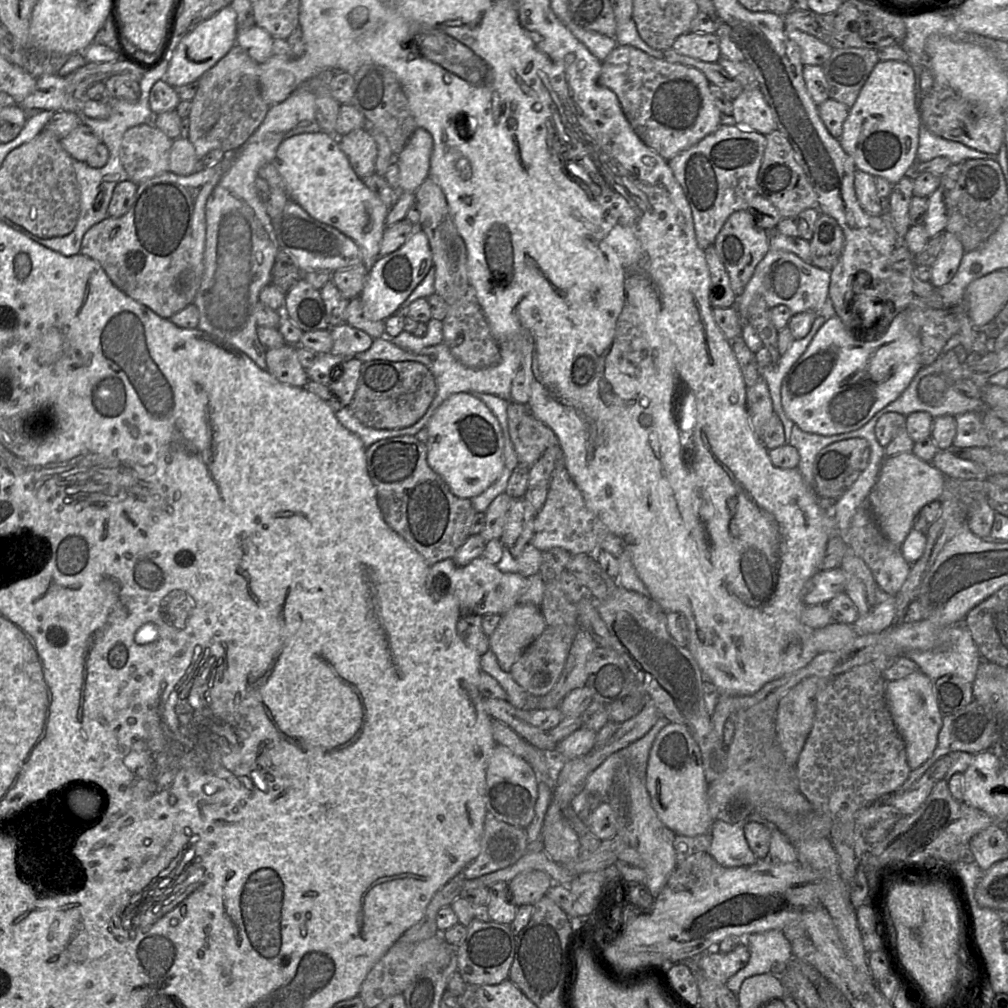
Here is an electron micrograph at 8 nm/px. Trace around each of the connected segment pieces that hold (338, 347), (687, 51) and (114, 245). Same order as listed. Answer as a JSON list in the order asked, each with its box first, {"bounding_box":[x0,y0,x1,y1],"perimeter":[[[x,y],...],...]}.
[{"bounding_box":[329,323,374,359],"perimeter":[[[346,323],[329,329],[333,339],[333,345],[329,352],[332,355],[340,355],[347,359],[353,358],[357,353],[368,350],[374,341],[366,332]]]},{"bounding_box":[672,31,720,63],"perimeter":[[[688,31],[679,36],[672,49],[703,62],[718,63],[720,57],[719,37],[717,34],[703,34]]]},{"bounding_box":[80,151,237,318],"perimeter":[[[237,151],[228,152],[224,158],[214,167],[207,169],[198,169],[196,172],[182,176],[175,174],[171,171],[167,171],[159,176],[150,178],[138,185],[137,192],[134,198],[134,203],[131,208],[120,217],[107,217],[97,224],[93,225],[83,236],[80,254],[90,257],[98,262],[113,284],[124,292],[126,295],[136,300],[137,302],[147,306],[157,315],[162,318],[171,318],[174,314],[184,309],[186,306],[193,304],[196,294],[200,288],[203,274],[204,274],[204,249],[206,239],[206,214],[205,207],[207,199],[215,186],[224,176],[224,174],[232,166],[234,159],[237,155]]]}]

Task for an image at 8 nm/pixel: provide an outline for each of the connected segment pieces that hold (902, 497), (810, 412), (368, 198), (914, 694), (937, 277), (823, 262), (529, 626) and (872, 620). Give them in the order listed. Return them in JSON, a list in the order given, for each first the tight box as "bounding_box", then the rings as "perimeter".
[{"bounding_box":[867,452,945,546],"perimeter":[[[913,452],[885,458],[867,499],[881,532],[891,542],[902,546],[923,506],[942,496],[944,482],[945,475],[939,469]]]},{"bounding_box":[781,310,922,436],"perimeter":[[[904,310],[897,314],[884,335],[873,341],[862,341],[857,339],[845,328],[841,319],[837,315],[829,313],[827,314],[825,324],[820,328],[805,352],[793,364],[787,375],[784,377],[781,386],[782,406],[787,417],[794,423],[794,425],[796,425],[804,432],[822,436],[832,436],[851,432],[864,426],[869,420],[871,420],[871,418],[873,418],[875,414],[897,399],[908,387],[913,377],[920,371],[921,368],[922,364],[920,358],[919,330],[912,324],[911,310]]]},{"bounding_box":[272,131,390,271],"perimeter":[[[324,131],[303,133],[284,140],[272,161],[282,176],[289,198],[317,221],[330,225],[359,246],[363,265],[369,271],[380,255],[390,206],[383,203],[352,168],[340,148],[338,136]]]},{"bounding_box":[885,671,943,770],"perimeter":[[[922,671],[893,681],[887,681],[885,697],[892,719],[902,736],[911,770],[924,764],[933,754],[938,734],[942,728],[943,715],[939,709],[934,690],[934,681]]]},{"bounding_box":[929,230,965,289],"perimeter":[[[946,230],[942,233],[944,234],[942,248],[931,265],[929,280],[936,289],[947,284],[953,278],[965,253],[961,240],[955,233]]]},{"bounding_box":[809,213,845,272],"perimeter":[[[820,213],[809,241],[811,264],[830,272],[841,255],[844,242],[845,237],[837,221]]]},{"bounding_box":[489,603,546,672],"perimeter":[[[519,603],[501,615],[501,620],[489,637],[492,651],[500,668],[509,672],[524,650],[546,629],[541,608],[531,603]]]},{"bounding_box":[853,588,896,635],"perimeter":[[[876,588],[875,603],[870,611],[853,623],[858,635],[879,633],[890,627],[896,615],[896,596]]]}]

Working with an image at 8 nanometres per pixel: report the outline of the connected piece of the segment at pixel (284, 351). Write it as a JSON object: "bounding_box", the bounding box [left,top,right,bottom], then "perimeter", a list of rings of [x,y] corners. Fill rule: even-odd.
{"bounding_box":[266,343,309,387],"perimeter":[[[286,343],[282,347],[266,351],[267,372],[281,383],[304,387],[309,381],[306,370],[300,364],[297,346]]]}

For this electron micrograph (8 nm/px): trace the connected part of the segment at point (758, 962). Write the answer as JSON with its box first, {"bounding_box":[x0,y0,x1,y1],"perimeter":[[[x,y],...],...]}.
{"bounding_box":[726,930,792,994],"perimeter":[[[769,930],[746,937],[750,958],[745,967],[728,979],[726,986],[737,994],[743,981],[758,974],[780,976],[792,959],[791,945],[782,931]]]}

